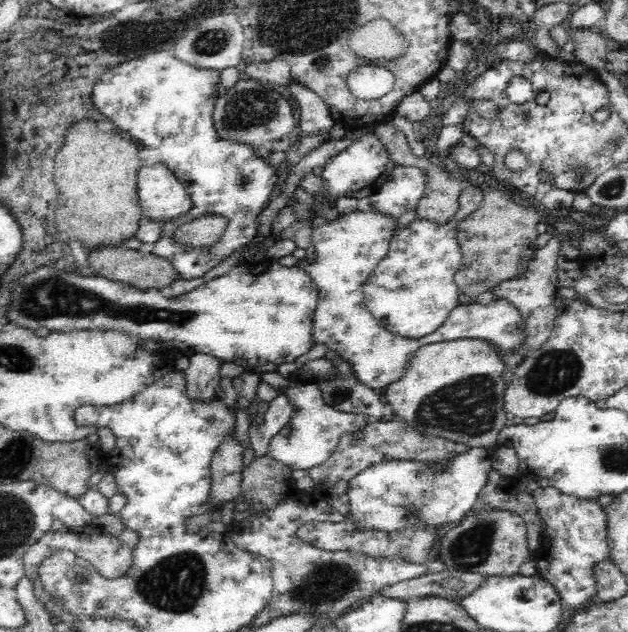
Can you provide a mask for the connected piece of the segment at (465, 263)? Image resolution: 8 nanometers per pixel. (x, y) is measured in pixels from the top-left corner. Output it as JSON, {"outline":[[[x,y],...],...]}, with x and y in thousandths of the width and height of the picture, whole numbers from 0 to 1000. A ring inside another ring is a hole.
{"outline":[[[772,301],[769,323],[725,353],[728,378],[739,402],[726,435],[732,483],[755,481],[764,465],[783,460],[785,453],[791,453],[795,446],[830,437],[841,429],[854,397],[849,383],[858,373],[852,361],[861,351],[858,335],[817,320],[817,313],[804,310],[798,301]]]}

